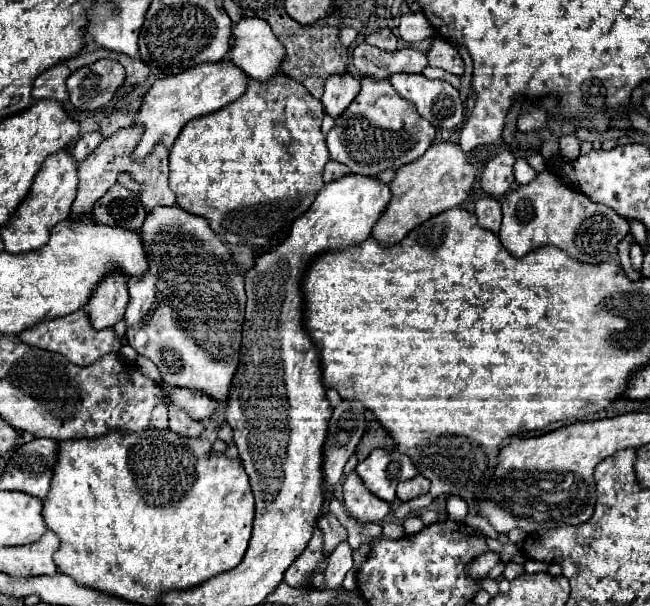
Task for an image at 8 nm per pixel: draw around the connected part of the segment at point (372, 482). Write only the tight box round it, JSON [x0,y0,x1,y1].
[354,450,418,502]

